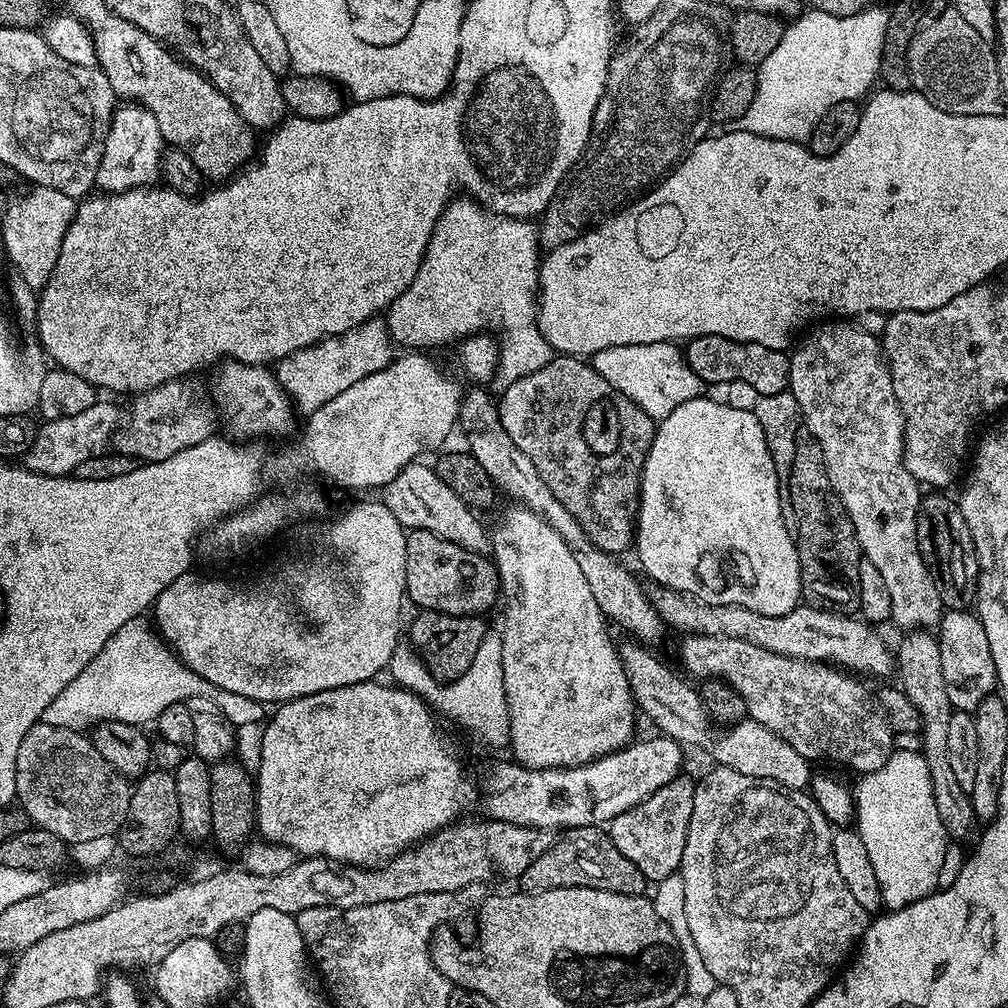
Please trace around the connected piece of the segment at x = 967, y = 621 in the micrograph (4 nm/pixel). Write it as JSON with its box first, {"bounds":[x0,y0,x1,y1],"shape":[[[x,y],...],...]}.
{"bounds":[938,610,997,713],"shape":[[[948,610],[940,619],[938,639],[942,654],[942,678],[946,682],[946,694],[953,709],[975,713],[986,697],[997,691],[994,654],[990,654],[990,642],[980,617],[968,610]]]}

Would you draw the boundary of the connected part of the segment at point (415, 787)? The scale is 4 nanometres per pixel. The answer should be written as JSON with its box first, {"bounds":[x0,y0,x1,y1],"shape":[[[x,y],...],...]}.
{"bounds":[254,680,477,868],"shape":[[[367,680],[366,682],[358,682],[354,686],[338,686],[334,690],[322,690],[318,694],[300,696],[297,700],[287,700],[286,703],[279,705],[279,707],[273,711],[276,713],[274,713],[269,720],[266,720],[266,723],[264,724],[264,733],[262,734],[260,762],[258,767],[255,769],[254,779],[256,782],[256,828],[258,829],[259,835],[260,832],[262,835],[264,835],[261,837],[263,837],[267,843],[280,844],[283,846],[283,848],[288,848],[292,852],[297,853],[304,858],[322,856],[326,860],[339,860],[341,864],[347,864],[353,868],[374,868],[385,864],[387,860],[392,860],[398,855],[398,853],[408,851],[409,848],[419,844],[422,840],[428,839],[428,837],[433,836],[434,833],[440,832],[443,830],[443,828],[457,823],[457,821],[463,817],[460,815],[462,815],[463,812],[471,806],[471,804],[475,805],[477,803],[477,785],[474,783],[474,780],[471,780],[471,778],[464,773],[464,768],[462,765],[460,765],[459,758],[452,753],[451,746],[444,741],[444,736],[442,733],[440,733],[439,726],[436,725],[437,717],[434,715],[433,709],[429,708],[427,702],[421,698],[421,696],[416,696],[412,692],[408,692],[402,687],[393,686],[391,683],[388,683],[389,685],[380,683],[381,682],[377,682],[376,680]]]}

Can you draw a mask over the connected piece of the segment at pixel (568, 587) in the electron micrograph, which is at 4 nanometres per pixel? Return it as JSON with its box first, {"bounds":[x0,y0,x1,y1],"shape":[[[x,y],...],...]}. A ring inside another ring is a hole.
{"bounds":[490,506,638,768],"shape":[[[523,506],[513,507],[505,510],[496,532],[494,528],[490,536],[490,556],[500,575],[502,608],[504,604],[504,628],[502,627],[500,637],[502,638],[502,678],[510,714],[510,752],[513,752],[511,755],[515,763],[522,764],[526,768],[576,768],[580,764],[597,760],[600,756],[609,756],[612,752],[617,752],[618,749],[633,743],[637,735],[635,732],[638,709],[636,701],[632,699],[628,675],[624,669],[624,663],[620,661],[617,645],[615,643],[612,645],[612,636],[608,633],[609,625],[606,623],[606,617],[602,614],[598,602],[594,602],[594,593],[590,591],[590,585],[582,575],[578,558],[574,558],[574,554],[570,554],[570,546],[566,546],[566,542],[558,538],[558,530],[542,522],[538,514],[534,514],[529,508]]]}

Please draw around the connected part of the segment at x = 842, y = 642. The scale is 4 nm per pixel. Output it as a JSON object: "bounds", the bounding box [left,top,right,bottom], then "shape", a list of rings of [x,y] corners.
{"bounds":[650,586,894,676],"shape":[[[656,586],[653,589],[650,595],[654,610],[658,610],[665,625],[678,628],[682,634],[742,638],[742,642],[751,642],[753,646],[762,646],[762,650],[790,658],[829,662],[858,674],[865,672],[868,676],[888,676],[891,672],[893,675],[894,652],[890,644],[888,648],[887,642],[876,633],[879,631],[855,615],[801,606],[790,610],[790,614],[771,616],[746,610],[746,606],[707,604],[673,588]]]}

